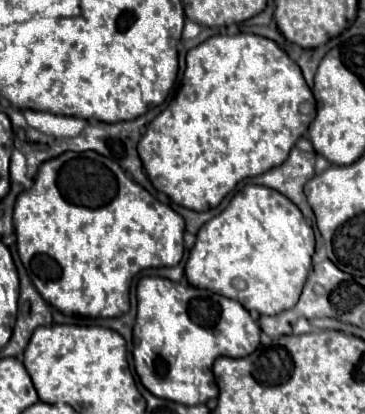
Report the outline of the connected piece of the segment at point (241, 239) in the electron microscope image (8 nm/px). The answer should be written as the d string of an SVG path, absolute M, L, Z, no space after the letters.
M247 184L241 192L233 196L229 206L219 216L203 224L203 228L197 232L197 242L191 248L185 264L185 276L191 286L205 288L227 298L235 298L247 310L255 310L259 314L279 314L297 304L307 274L311 270L313 252L313 228L305 222L299 208L289 198L283 198L283 194L279 194L277 190Z

